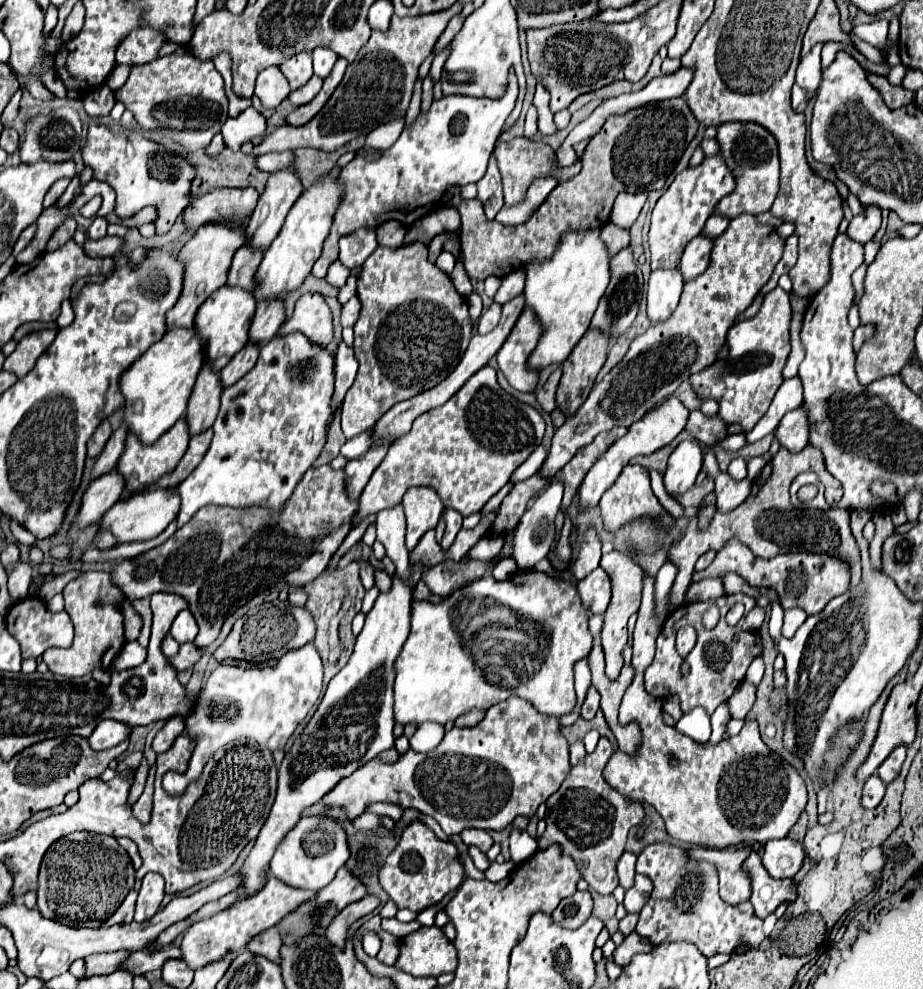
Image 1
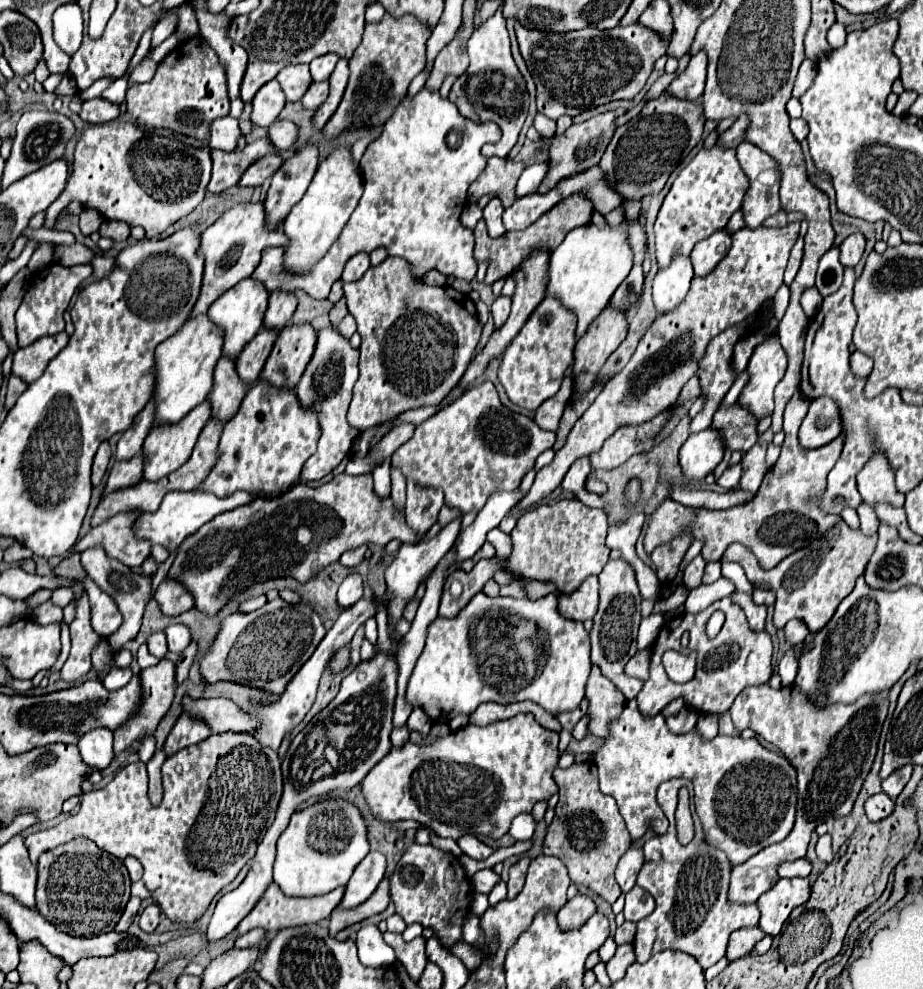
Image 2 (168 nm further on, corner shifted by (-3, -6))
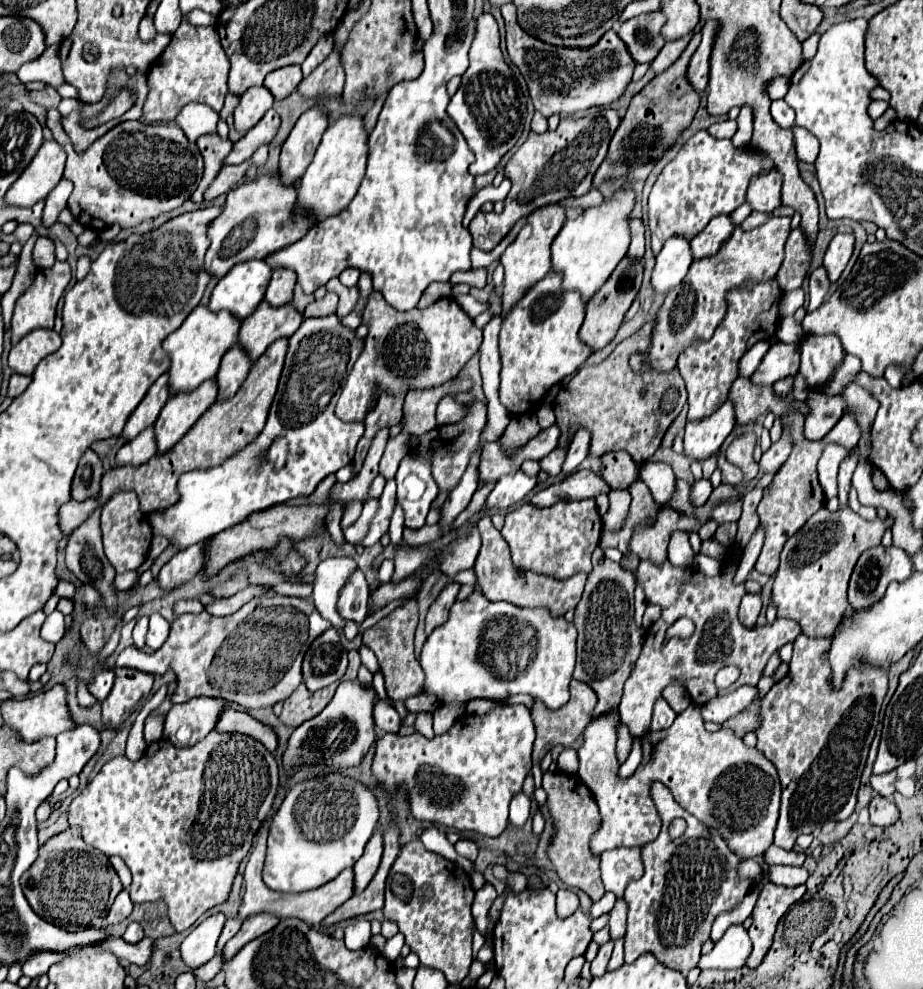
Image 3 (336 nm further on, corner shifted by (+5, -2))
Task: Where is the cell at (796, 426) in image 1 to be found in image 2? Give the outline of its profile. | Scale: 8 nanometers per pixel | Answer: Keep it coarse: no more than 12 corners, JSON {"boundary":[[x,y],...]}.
{"boundary":[[830,398],[812,400],[802,420],[802,448],[820,448],[840,434]]}

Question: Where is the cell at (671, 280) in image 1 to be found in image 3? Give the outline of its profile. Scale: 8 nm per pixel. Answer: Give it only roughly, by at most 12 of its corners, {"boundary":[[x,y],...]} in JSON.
{"boundary":[[668,238],[652,274],[666,294],[692,264],[690,242]]}

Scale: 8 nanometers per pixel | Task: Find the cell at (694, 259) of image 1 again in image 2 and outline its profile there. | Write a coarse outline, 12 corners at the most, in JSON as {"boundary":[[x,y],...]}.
{"boundary":[[718,230],[690,254],[694,274],[708,276],[730,250],[730,234]]}

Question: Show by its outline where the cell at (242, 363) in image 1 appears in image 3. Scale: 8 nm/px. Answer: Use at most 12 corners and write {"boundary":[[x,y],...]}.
{"boundary":[[262,300],[242,320],[240,344],[258,360],[290,338],[302,314],[292,302]]}

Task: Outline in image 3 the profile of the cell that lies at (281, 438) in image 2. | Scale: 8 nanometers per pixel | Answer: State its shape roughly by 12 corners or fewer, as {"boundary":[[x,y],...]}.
{"boundary":[[276,440],[268,458],[274,466],[284,466],[288,456],[288,442]]}

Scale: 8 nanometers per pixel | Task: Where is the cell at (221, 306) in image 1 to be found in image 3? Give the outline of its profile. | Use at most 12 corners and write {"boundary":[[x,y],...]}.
{"boundary":[[246,260],[216,284],[210,308],[244,318],[272,276],[264,260]]}

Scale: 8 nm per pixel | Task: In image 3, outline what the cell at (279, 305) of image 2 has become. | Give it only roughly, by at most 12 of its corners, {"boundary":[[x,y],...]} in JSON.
{"boundary":[[274,270],[266,300],[272,306],[292,302],[296,274]]}

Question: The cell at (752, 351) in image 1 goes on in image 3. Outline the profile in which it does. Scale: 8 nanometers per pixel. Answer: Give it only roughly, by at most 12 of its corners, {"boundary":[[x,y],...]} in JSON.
{"boundary":[[774,344],[752,380],[772,386],[800,366],[796,344]]}

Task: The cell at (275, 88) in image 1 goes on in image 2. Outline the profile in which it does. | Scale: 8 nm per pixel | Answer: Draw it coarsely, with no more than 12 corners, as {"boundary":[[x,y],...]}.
{"boundary":[[278,80],[266,82],[252,100],[252,122],[270,126],[286,98]]}

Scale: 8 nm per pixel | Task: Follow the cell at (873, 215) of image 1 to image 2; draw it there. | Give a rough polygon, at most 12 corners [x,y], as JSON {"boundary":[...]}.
{"boundary":[[864,234],[850,236],[840,244],[840,262],[856,266],[866,246]]}

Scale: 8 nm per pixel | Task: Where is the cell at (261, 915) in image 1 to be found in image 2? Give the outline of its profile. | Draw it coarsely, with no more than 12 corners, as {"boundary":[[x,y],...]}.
{"boundary":[[270,884],[238,934],[264,928],[316,924],[332,914],[344,894],[292,898]]}

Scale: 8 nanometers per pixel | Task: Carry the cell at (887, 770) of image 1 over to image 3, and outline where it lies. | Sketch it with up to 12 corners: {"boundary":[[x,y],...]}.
{"boundary":[[896,772],[872,776],[870,786],[884,798],[894,794]]}

